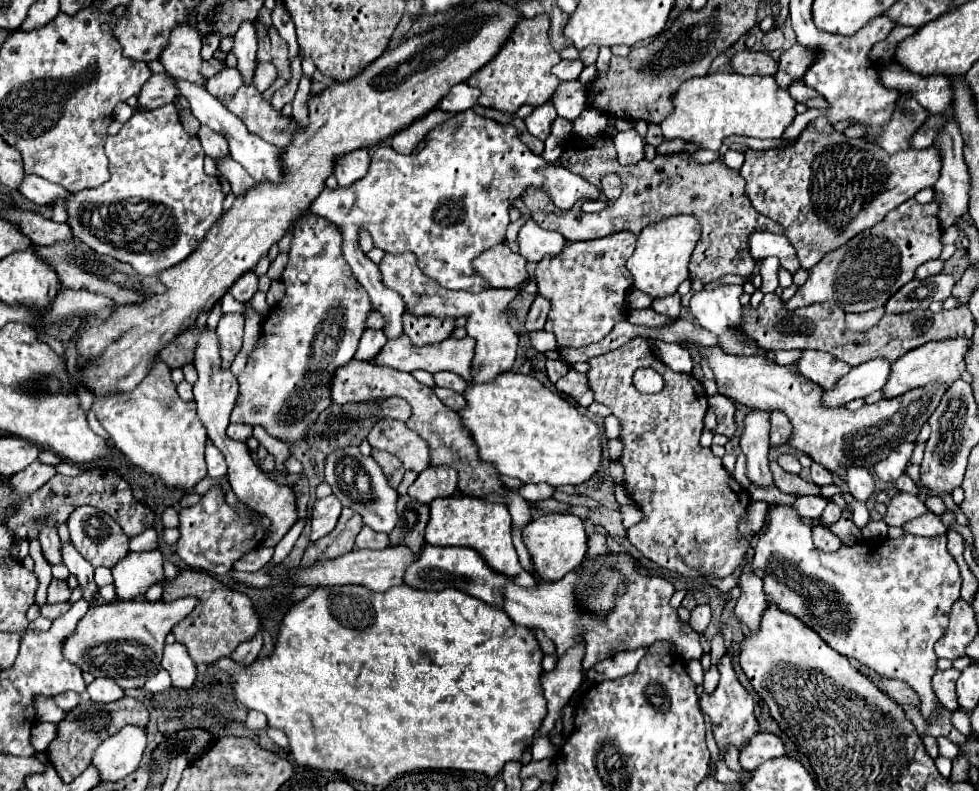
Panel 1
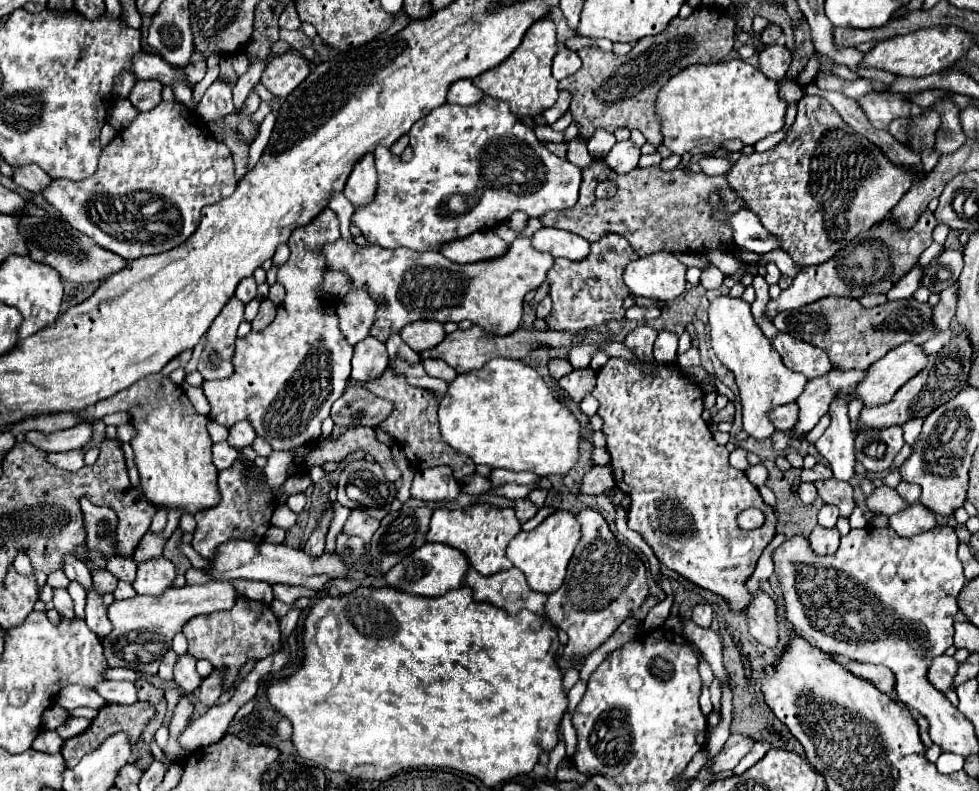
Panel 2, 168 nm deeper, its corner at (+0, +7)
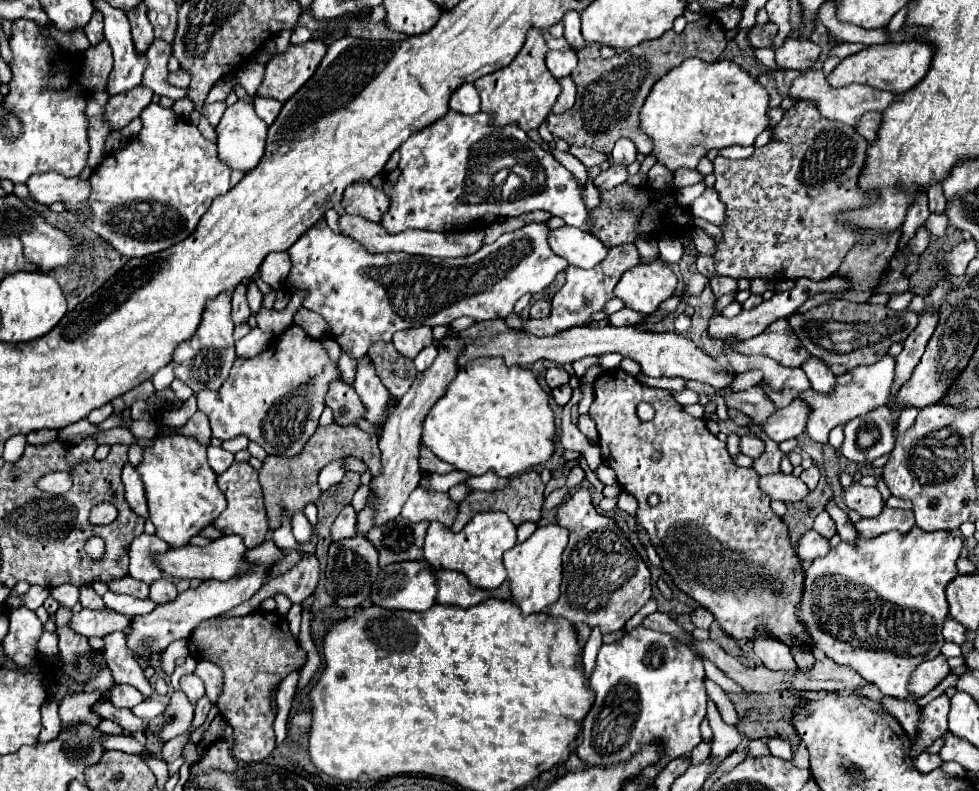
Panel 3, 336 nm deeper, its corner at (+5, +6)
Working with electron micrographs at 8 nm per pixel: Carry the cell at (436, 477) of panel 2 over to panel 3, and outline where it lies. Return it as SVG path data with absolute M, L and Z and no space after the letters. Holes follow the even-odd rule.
M418 486L406 500L402 508L402 516L410 522L440 522L444 526L452 526L456 518L456 502L448 498L446 492L428 492Z

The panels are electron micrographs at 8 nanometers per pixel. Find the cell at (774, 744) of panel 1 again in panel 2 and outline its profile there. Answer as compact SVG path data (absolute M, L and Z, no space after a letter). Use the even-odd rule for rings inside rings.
M731 733L725 747L713 759L713 771L729 771L729 769L733 769L749 753L749 749L753 745L755 745L755 739Z

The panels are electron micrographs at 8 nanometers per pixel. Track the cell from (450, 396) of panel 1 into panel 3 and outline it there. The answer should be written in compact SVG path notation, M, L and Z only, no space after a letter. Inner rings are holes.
M390 342L372 344L372 348L368 350L368 356L378 376L382 372L382 384L392 392L394 398L402 398L410 390L416 378L414 362L398 354Z

